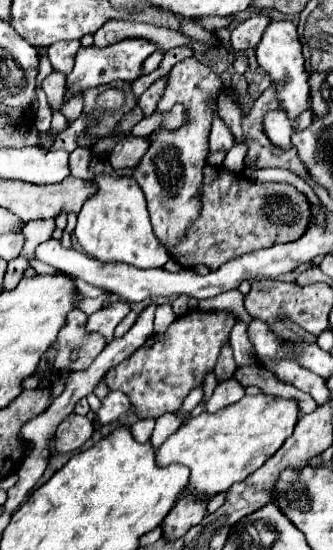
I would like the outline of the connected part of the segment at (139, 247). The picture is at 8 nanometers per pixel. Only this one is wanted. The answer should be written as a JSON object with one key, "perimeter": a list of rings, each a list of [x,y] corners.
{"perimeter":[[[97,174],[91,182],[95,184],[95,188],[99,188],[99,192],[95,192],[91,200],[85,200],[75,228],[75,236],[83,250],[101,262],[125,262],[137,268],[163,266],[169,260],[169,254],[153,234],[147,202],[135,178]]]}

